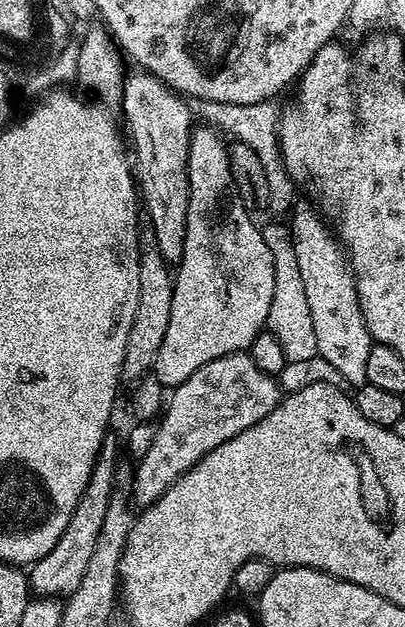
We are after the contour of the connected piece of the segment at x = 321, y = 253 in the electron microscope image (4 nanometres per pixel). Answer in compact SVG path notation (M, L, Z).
M299 202L294 205L289 216L289 227L302 284L305 285L306 301L309 302L309 311L312 314L314 333L317 334L318 359L324 360L340 376L338 379L344 385L365 384L365 366L373 341L361 314L355 276L336 233L327 229L328 221L308 204Z

